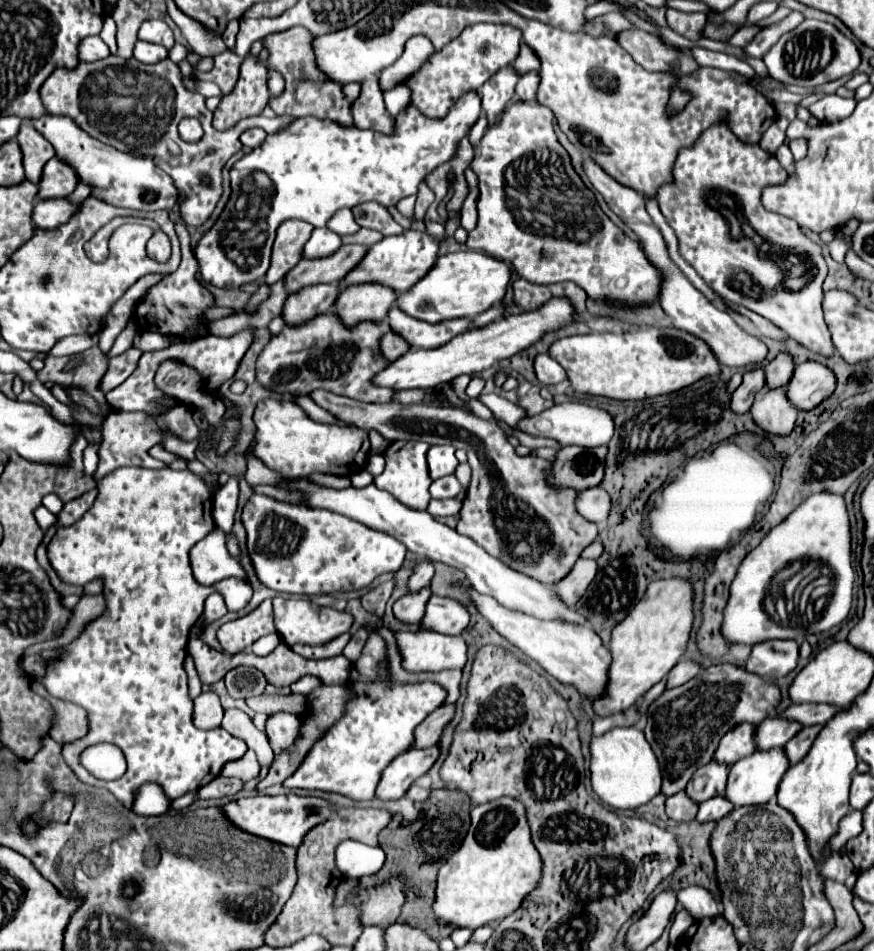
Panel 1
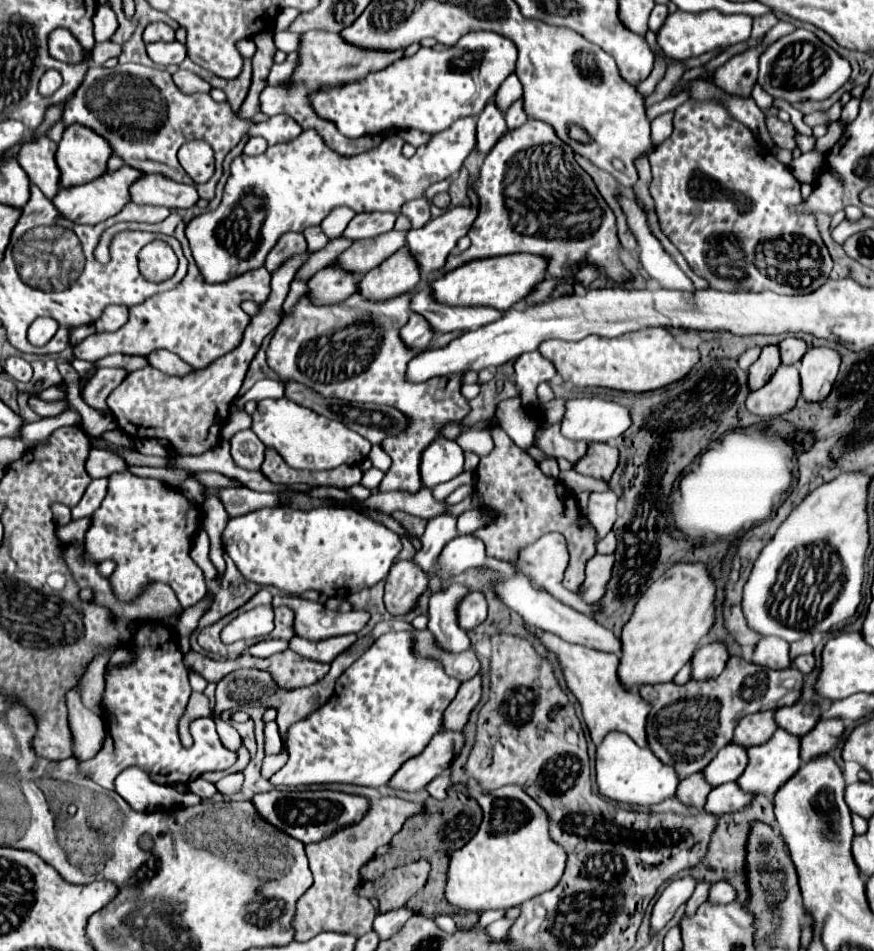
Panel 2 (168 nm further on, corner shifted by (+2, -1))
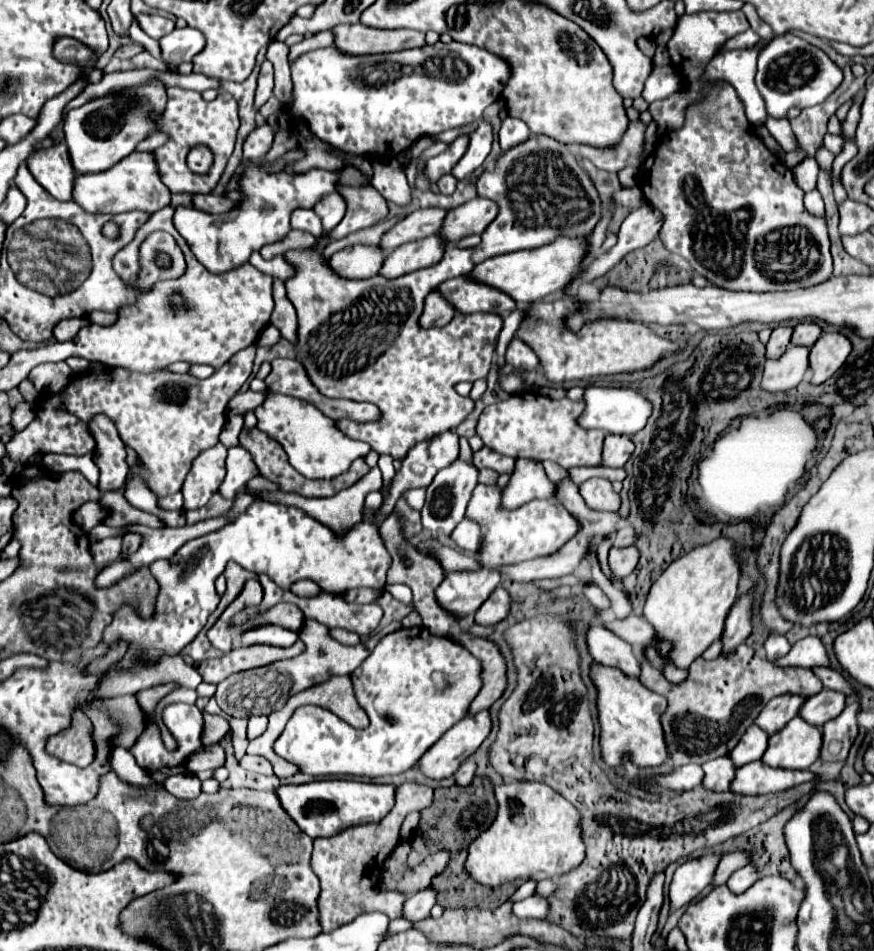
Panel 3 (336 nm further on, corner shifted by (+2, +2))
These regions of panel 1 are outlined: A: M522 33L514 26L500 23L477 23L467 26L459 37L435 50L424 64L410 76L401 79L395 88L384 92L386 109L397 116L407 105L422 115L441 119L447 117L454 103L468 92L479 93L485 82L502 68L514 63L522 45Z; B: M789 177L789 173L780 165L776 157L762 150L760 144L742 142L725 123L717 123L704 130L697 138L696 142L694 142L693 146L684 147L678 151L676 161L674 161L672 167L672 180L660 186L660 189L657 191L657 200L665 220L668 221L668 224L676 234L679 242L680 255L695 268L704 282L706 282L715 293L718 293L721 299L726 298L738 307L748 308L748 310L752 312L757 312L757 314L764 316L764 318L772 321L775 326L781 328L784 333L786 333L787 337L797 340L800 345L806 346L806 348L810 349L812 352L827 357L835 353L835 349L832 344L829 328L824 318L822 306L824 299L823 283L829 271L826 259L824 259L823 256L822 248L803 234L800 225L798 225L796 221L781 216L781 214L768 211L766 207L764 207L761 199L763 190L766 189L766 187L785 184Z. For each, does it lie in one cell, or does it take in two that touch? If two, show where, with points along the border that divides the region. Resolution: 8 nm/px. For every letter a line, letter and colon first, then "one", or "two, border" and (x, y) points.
A: two, border (399, 82), (409, 90), (409, 104)
B: one

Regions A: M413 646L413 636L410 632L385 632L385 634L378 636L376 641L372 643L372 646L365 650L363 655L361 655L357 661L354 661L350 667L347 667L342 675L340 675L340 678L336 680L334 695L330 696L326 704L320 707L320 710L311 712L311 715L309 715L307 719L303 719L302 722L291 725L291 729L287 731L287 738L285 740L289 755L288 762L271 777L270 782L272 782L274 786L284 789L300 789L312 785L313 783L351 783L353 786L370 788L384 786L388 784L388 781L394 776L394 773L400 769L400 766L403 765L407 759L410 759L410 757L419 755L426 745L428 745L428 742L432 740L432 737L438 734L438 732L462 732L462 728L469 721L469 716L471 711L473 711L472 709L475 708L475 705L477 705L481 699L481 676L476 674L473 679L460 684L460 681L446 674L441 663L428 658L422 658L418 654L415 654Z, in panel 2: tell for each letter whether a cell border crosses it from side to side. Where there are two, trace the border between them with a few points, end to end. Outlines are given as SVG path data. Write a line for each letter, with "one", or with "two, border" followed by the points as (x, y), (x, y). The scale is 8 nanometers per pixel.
A: two, border (461, 684), (442, 712), (441, 731)

